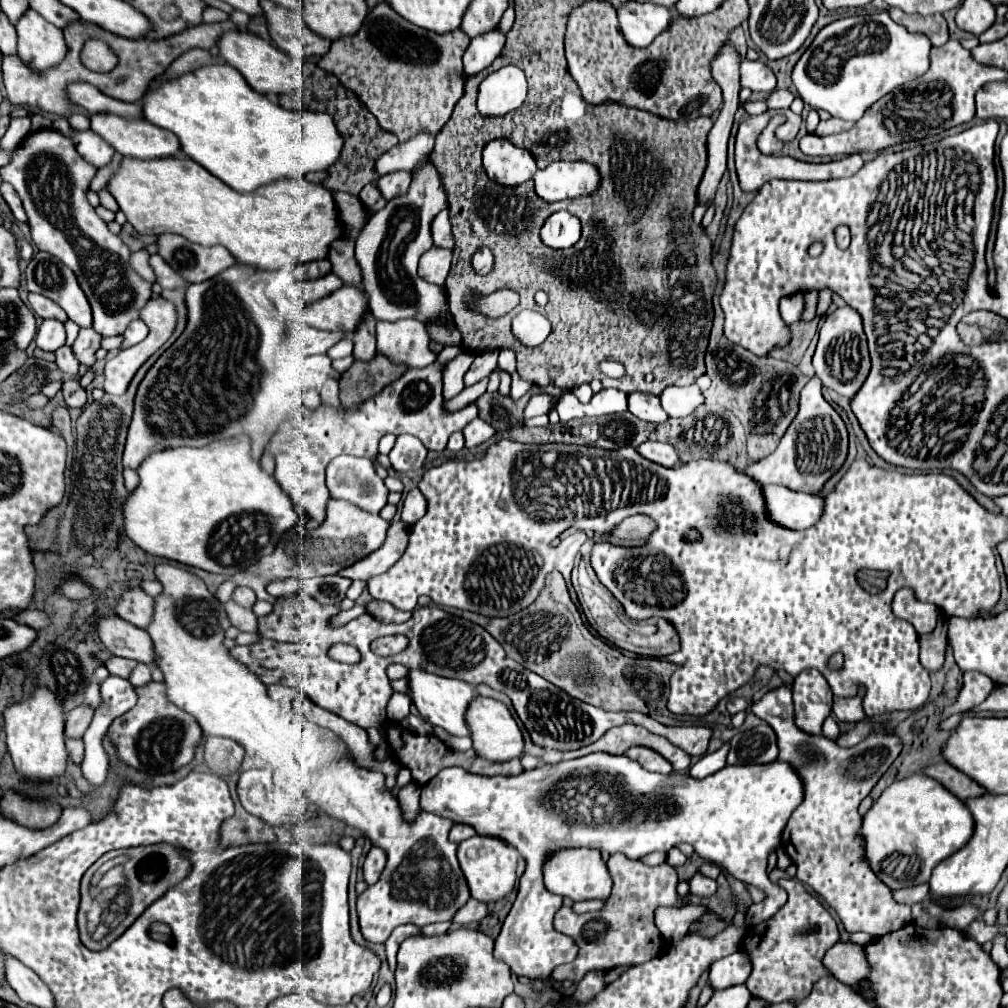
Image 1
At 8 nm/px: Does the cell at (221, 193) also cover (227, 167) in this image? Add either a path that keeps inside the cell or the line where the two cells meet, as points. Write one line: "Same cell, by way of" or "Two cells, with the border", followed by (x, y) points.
Two cells, with the border (189, 157), (237, 192), (253, 193), (255, 190), (260, 189), (261, 186), (264, 186)

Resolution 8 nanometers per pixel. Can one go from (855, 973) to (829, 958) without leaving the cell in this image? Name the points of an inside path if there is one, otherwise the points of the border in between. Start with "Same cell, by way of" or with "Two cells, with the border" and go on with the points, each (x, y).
Same cell, by way of (854, 968)

